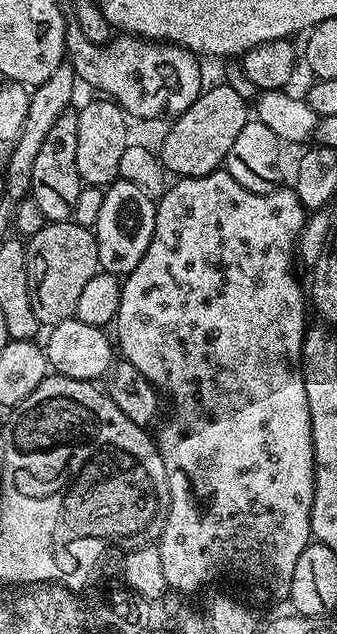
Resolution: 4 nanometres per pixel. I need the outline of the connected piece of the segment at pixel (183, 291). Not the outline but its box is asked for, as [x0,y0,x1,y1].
[116,171,314,599]

